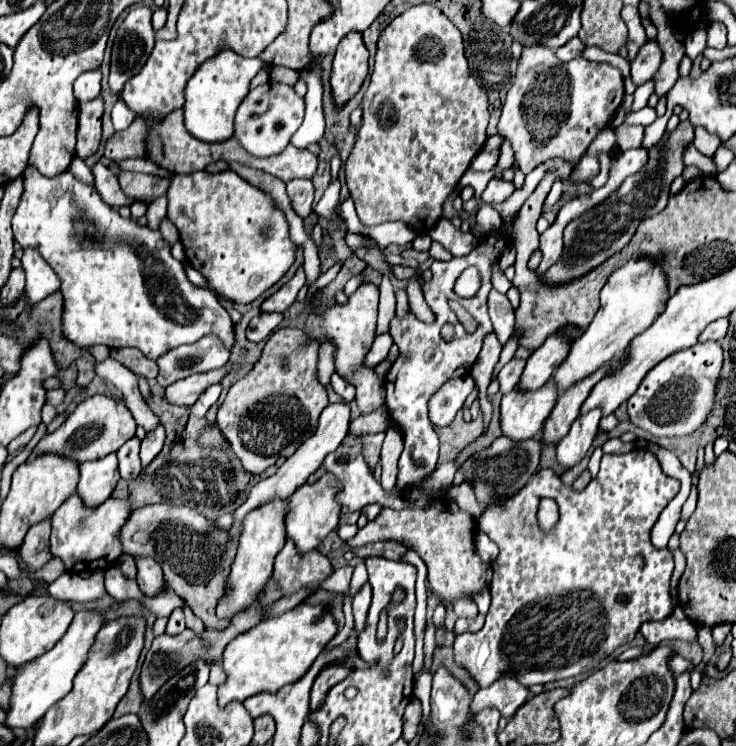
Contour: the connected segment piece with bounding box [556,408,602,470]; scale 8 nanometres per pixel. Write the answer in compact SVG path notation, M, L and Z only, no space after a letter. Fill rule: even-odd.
M590 410L586 416L578 416L576 422L572 424L570 432L558 442L556 446L556 458L558 464L568 470L582 462L592 448L594 438L598 436L598 424L600 424L600 410Z

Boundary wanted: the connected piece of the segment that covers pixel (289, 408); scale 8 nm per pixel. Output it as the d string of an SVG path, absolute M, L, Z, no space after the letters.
M278 328L270 334L260 360L254 364L254 368L240 378L236 384L230 386L222 406L218 408L216 422L230 442L232 452L242 460L242 466L252 472L260 474L268 466L276 464L278 458L288 458L304 440L306 430L314 430L314 422L318 420L318 412L324 410L328 404L328 392L324 386L320 386L320 380L316 378L316 362L318 362L318 348L320 342L314 338L308 338L302 334L302 330L296 328Z

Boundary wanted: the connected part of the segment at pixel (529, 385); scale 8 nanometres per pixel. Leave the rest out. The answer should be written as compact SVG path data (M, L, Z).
M556 332L548 336L546 342L528 356L526 368L518 382L518 390L532 392L538 390L542 384L546 384L554 374L554 370L560 366L560 362L568 356L568 350L570 344L564 334Z

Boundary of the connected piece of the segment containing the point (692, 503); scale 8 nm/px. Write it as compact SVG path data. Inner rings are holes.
M694 474L694 478L692 478L692 482L694 482L694 486L692 486L692 492L690 492L681 511L681 519L685 521L687 521L690 518L690 516L696 509L698 500L698 490L696 490L696 482L698 482L698 476L696 476L696 474Z

